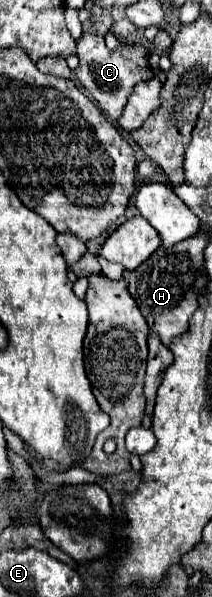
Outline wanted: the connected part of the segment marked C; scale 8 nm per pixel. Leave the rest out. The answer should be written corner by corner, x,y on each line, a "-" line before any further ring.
84,33
76,41
76,47
78,47
78,59
80,59
76,77
80,85
98,101
100,109
116,121
122,115
122,109
134,85
140,81
148,81
152,77
146,47
144,45
124,45
124,47
118,47
116,51
110,51
104,45
104,35
94,35
94,33

